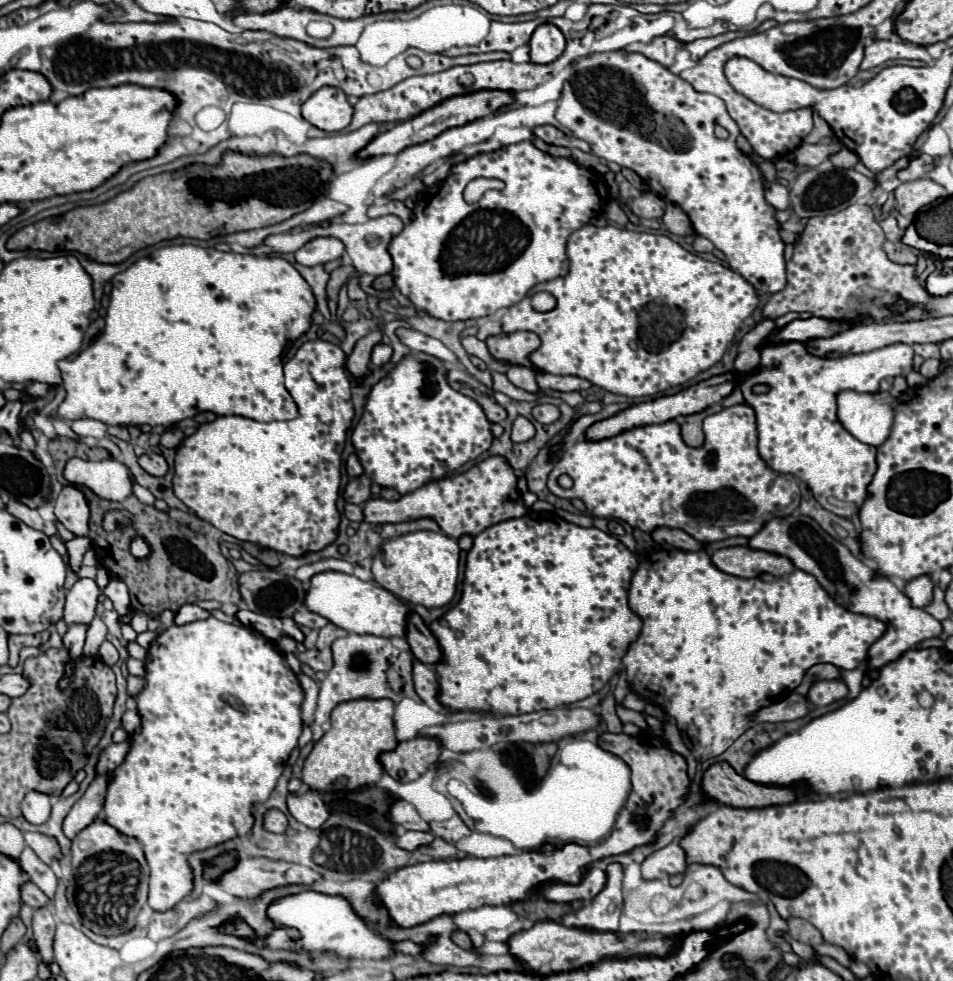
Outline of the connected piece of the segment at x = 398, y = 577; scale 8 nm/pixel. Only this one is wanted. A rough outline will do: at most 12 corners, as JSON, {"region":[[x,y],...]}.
{"region":[[410,532],[382,544],[374,580],[408,604],[456,594],[458,542]]}

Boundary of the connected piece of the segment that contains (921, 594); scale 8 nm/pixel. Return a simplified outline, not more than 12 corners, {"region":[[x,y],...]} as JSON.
{"region":[[928,574],[906,582],[904,594],[914,608],[932,602],[934,582]]}

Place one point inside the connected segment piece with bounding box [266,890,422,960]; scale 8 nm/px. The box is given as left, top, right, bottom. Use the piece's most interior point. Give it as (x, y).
(328, 923)

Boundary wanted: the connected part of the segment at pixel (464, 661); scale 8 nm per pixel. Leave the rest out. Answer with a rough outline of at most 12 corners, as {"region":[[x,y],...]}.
{"region":[[526,512],[430,624],[450,710],[596,694],[642,620],[636,556]]}

